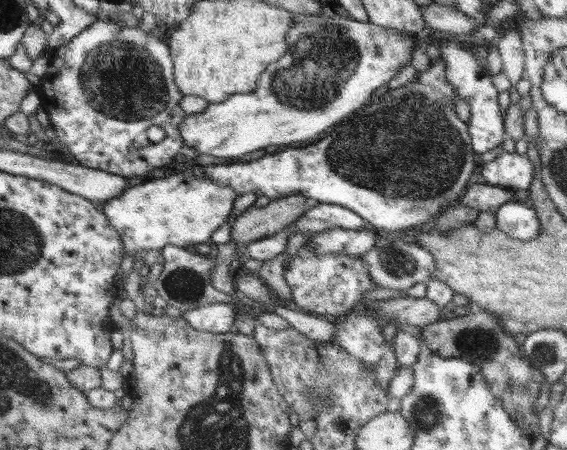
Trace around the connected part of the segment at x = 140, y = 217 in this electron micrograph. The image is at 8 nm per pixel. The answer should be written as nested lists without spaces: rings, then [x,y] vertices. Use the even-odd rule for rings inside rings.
[[[184,171],[164,178],[134,182],[120,196],[100,206],[110,225],[120,233],[125,254],[143,250],[160,251],[168,244],[191,248],[212,243],[214,232],[228,220],[238,191],[228,185],[200,179]]]

